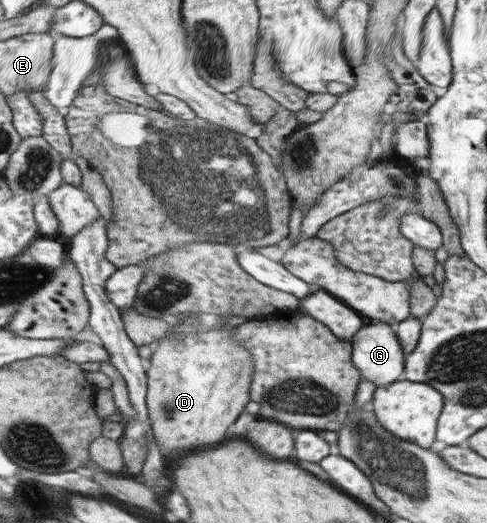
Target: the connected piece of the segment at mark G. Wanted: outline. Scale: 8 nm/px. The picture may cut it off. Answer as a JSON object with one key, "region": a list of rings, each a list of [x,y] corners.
{"region":[[[379,322],[362,324],[358,331],[353,333],[350,343],[352,343],[353,367],[360,373],[361,381],[368,381],[377,388],[403,378],[405,354],[402,353],[402,345],[394,335],[392,325]]]}

